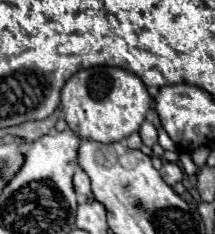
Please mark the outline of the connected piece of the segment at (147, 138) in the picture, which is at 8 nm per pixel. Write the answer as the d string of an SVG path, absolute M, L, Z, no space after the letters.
M145 121L145 123L141 125L139 135L141 135L141 141L143 141L145 145L149 145L149 147L153 147L153 145L157 143L157 131L155 131L155 127L153 127L149 121Z

